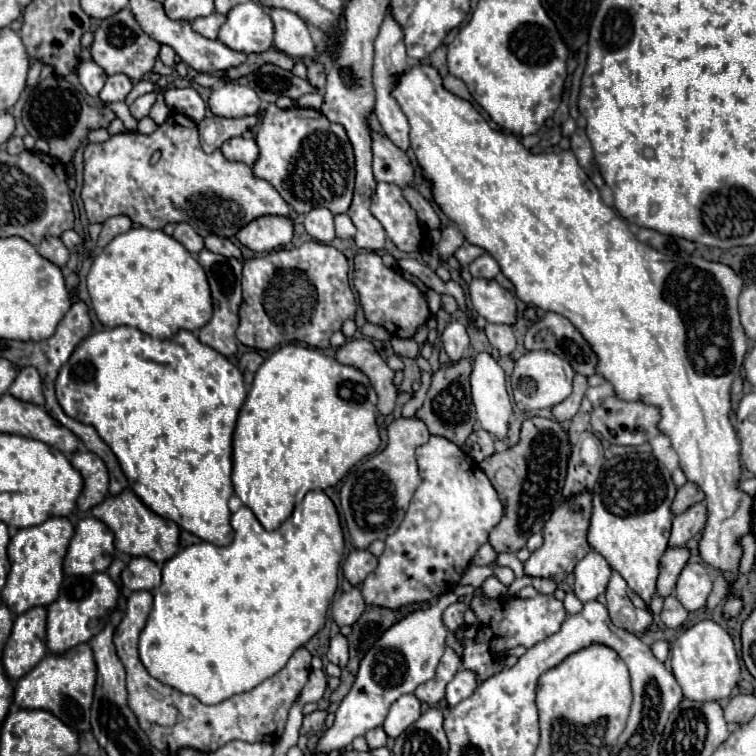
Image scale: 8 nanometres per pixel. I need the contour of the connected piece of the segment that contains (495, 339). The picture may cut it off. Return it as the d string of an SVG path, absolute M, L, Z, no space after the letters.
M487 324L485 336L501 352L501 356L511 354L515 348L515 334L513 334L511 326L507 326L507 324Z

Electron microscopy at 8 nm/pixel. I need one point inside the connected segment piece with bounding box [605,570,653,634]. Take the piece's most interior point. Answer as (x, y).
(623, 614)

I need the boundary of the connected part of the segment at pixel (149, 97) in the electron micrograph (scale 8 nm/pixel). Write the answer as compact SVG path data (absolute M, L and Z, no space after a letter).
M149 92L149 94L139 96L139 98L129 106L129 108L131 108L131 116L133 116L135 120L141 120L141 118L149 116L149 110L151 110L153 104L155 104L155 92Z

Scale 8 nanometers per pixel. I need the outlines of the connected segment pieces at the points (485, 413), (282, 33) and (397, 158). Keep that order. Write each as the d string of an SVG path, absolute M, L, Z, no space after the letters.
M485 352L477 354L473 360L471 396L481 428L499 440L505 440L513 406L507 394L503 368Z
M269 10L275 24L275 46L295 60L319 58L317 48L311 40L309 28L303 20L289 10Z
M371 132L373 140L373 172L377 182L391 182L397 186L413 184L413 168L405 152L401 152L385 134Z

